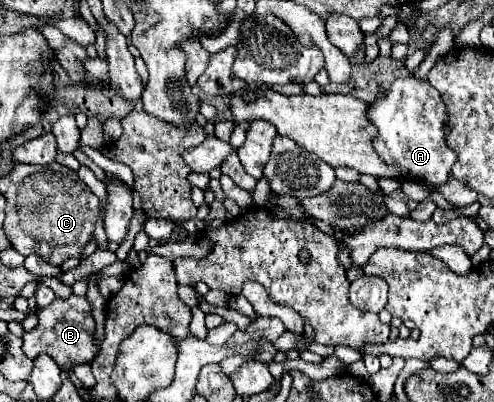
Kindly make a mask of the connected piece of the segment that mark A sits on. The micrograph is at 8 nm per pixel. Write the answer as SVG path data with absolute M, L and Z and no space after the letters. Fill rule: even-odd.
M416 74L394 80L390 88L380 92L380 96L368 106L366 118L378 128L378 136L372 140L376 154L388 166L404 170L400 178L412 178L432 186L448 182L450 170L456 162L456 152L446 144L450 132L448 110L440 92L434 90L428 80L422 80Z

